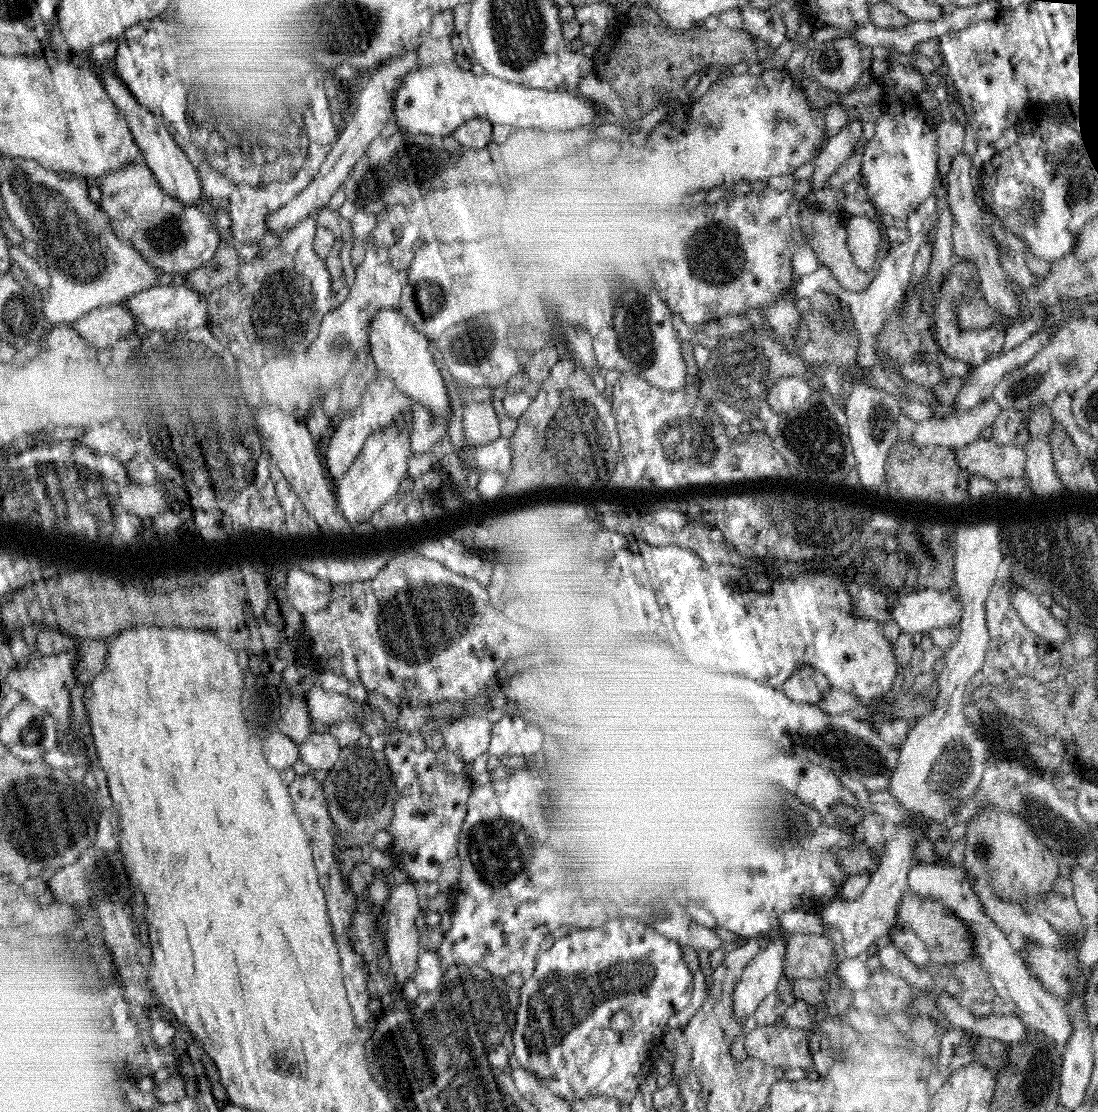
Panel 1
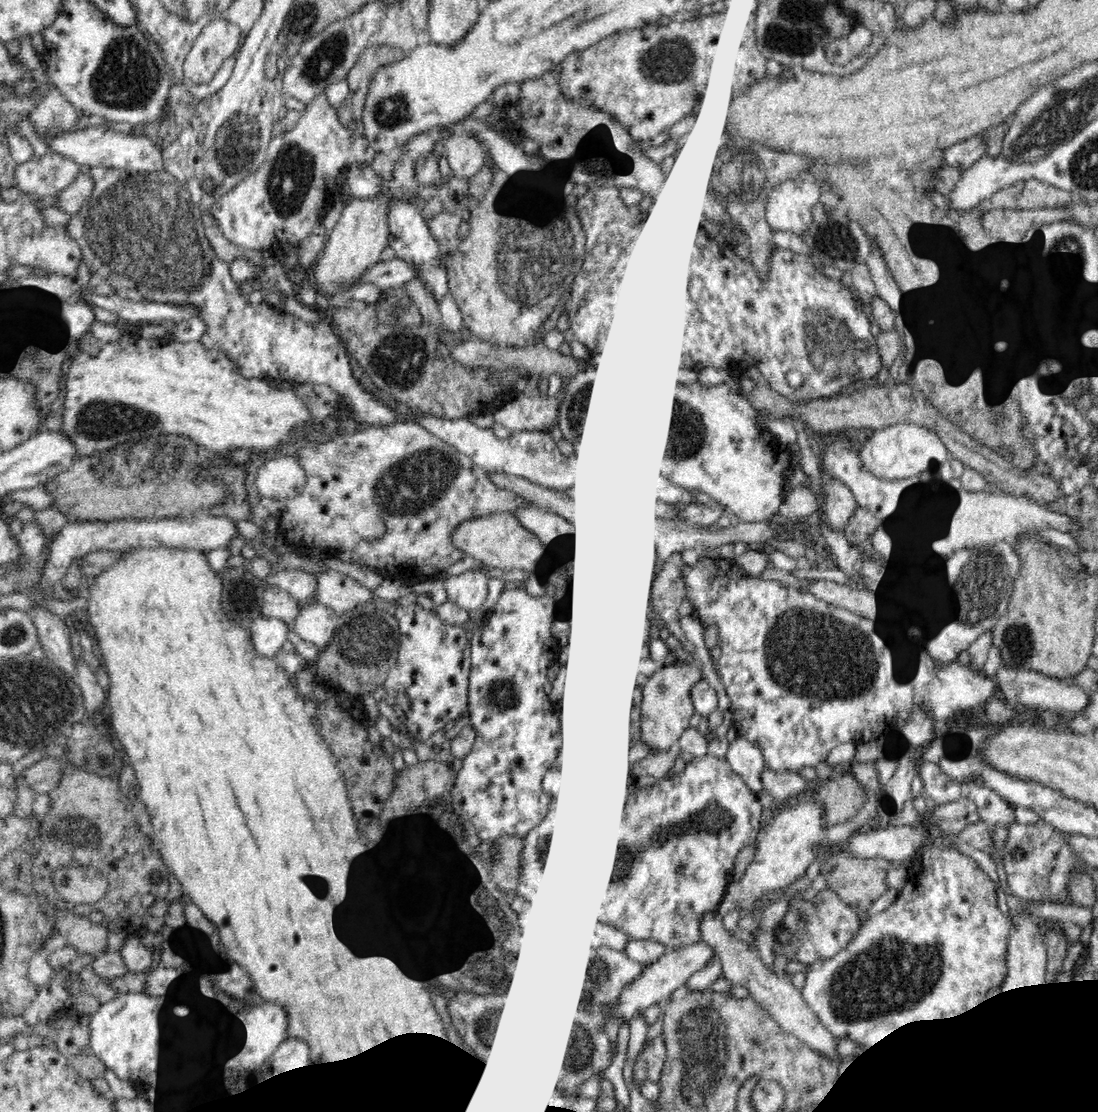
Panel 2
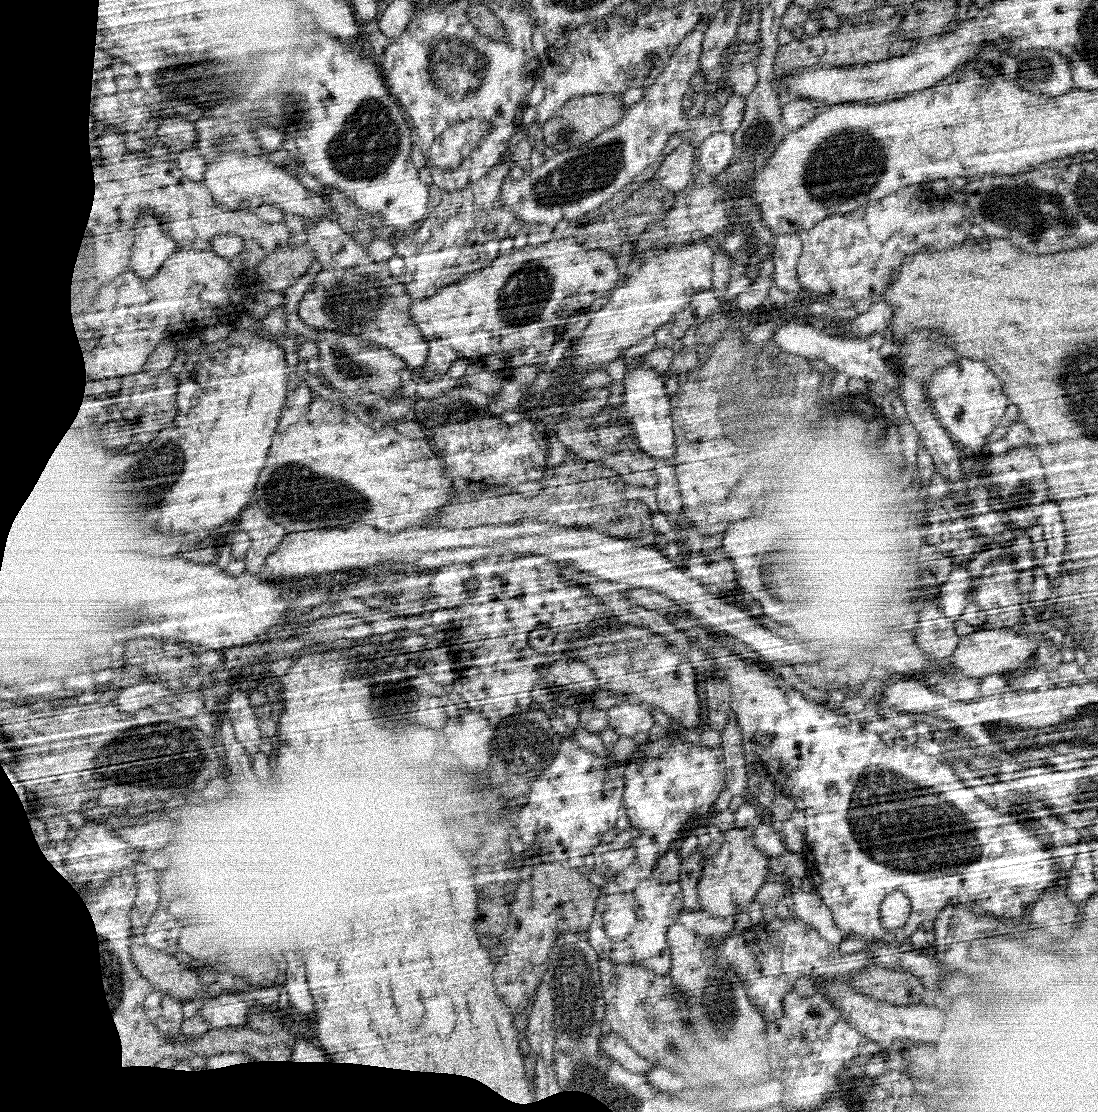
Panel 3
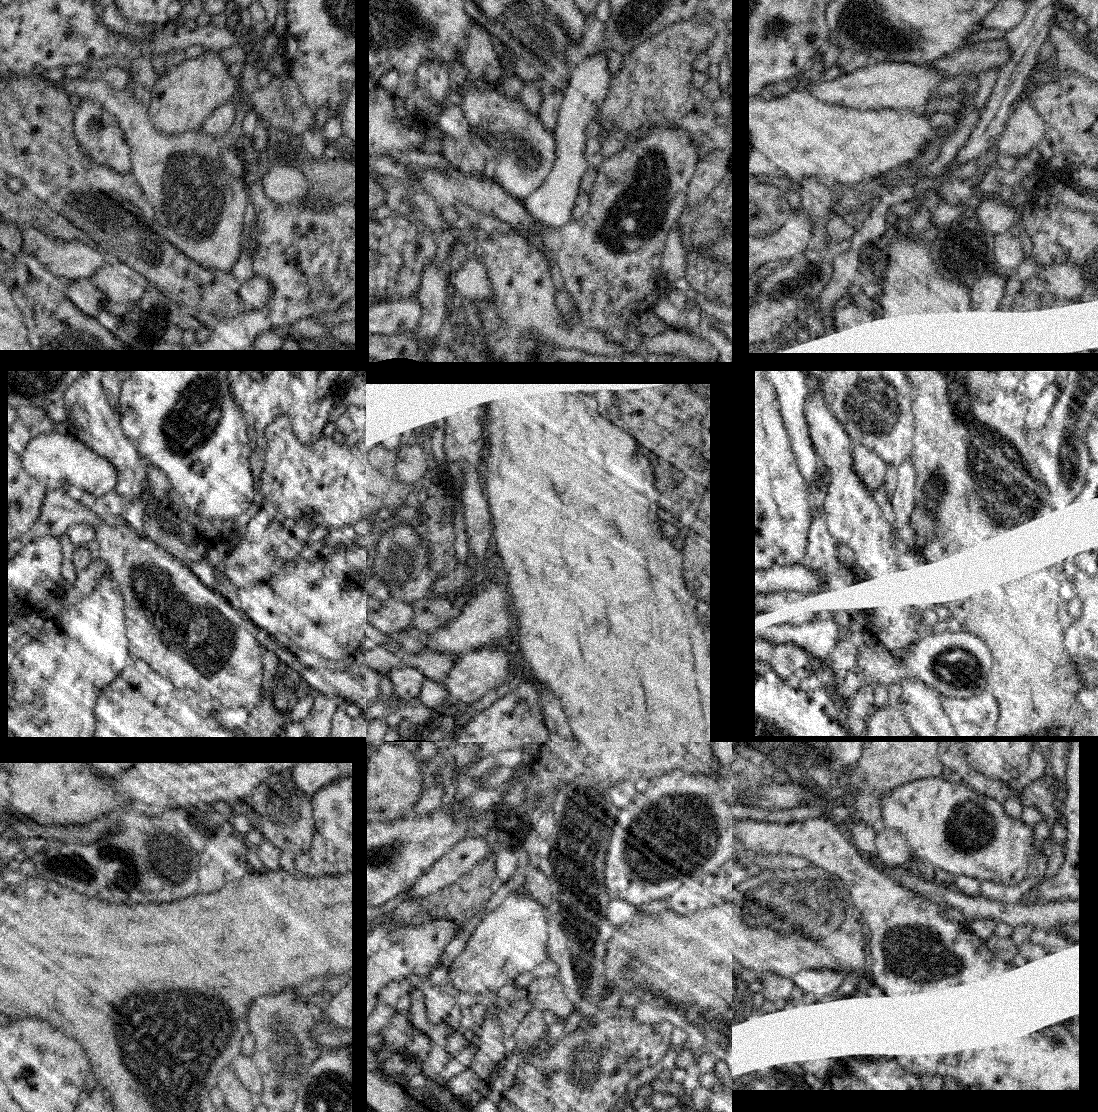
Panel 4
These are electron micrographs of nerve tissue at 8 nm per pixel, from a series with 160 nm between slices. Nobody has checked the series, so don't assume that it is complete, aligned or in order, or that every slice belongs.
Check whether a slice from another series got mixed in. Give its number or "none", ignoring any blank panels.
none

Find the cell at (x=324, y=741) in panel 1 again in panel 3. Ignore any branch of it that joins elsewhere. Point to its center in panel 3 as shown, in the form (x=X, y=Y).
(x=469, y=736)

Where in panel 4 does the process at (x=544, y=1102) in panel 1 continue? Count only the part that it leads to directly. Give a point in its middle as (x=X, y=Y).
(x=68, y=261)

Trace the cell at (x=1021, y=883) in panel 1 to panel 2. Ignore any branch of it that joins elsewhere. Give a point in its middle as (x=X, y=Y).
(x=1048, y=627)

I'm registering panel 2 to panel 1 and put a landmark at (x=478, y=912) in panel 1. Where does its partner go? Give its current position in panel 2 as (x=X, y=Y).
(x=481, y=752)

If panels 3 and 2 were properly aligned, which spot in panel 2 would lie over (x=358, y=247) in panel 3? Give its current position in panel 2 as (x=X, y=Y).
(x=127, y=174)

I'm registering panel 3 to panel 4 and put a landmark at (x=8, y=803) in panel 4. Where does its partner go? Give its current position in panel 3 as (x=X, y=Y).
(x=935, y=142)

